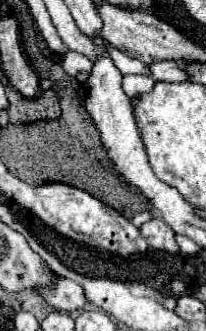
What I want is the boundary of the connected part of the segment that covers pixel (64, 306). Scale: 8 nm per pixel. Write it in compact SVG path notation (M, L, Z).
M57 279L53 291L39 289L39 293L45 297L45 301L51 307L55 307L59 311L67 311L67 313L77 311L77 309L85 307L85 303L87 303L83 287L71 279Z

